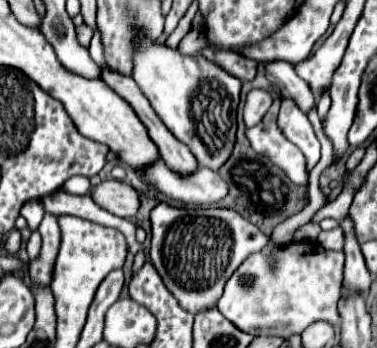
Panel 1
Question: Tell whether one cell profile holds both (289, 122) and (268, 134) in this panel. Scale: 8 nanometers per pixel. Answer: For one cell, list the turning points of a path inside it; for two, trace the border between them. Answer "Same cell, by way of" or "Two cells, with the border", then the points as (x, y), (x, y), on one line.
Two cells, with the border (281, 97), (278, 116), (279, 129), (282, 130), (284, 136), (290, 142), (293, 142), (302, 151), (306, 159), (308, 172)

